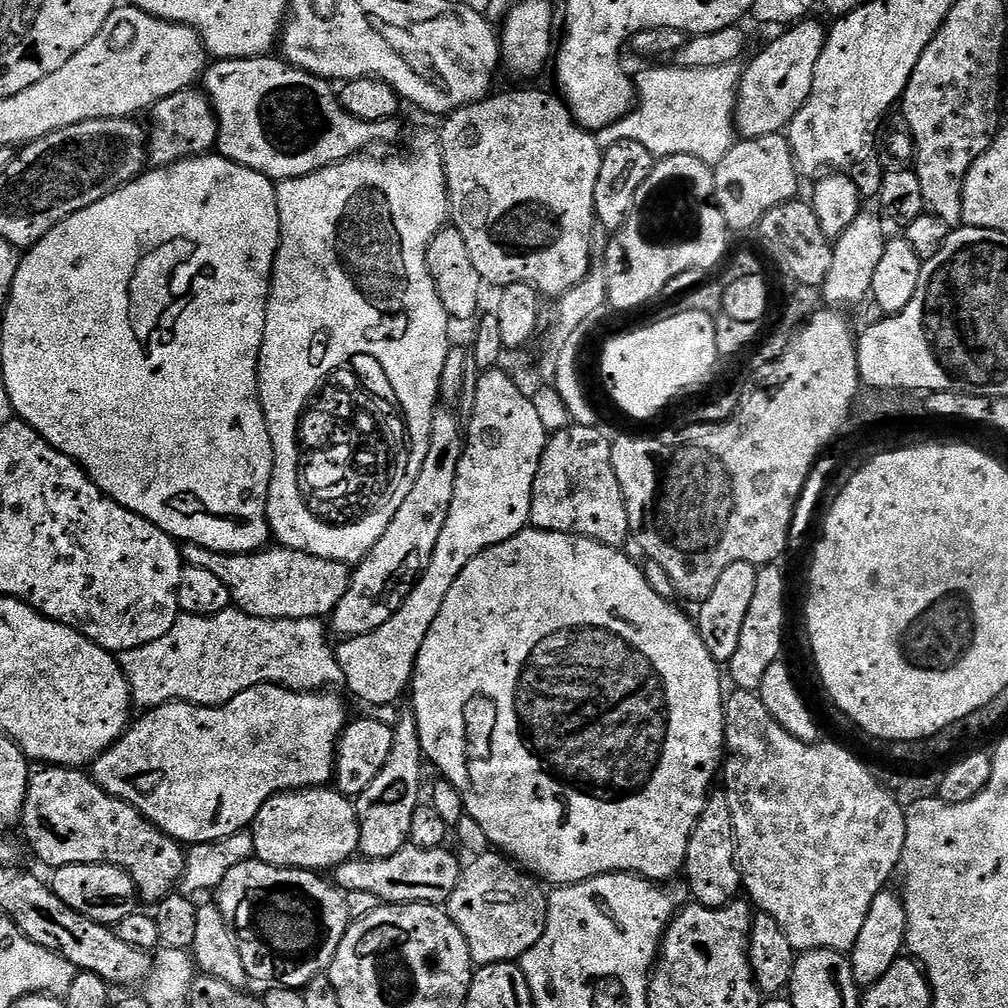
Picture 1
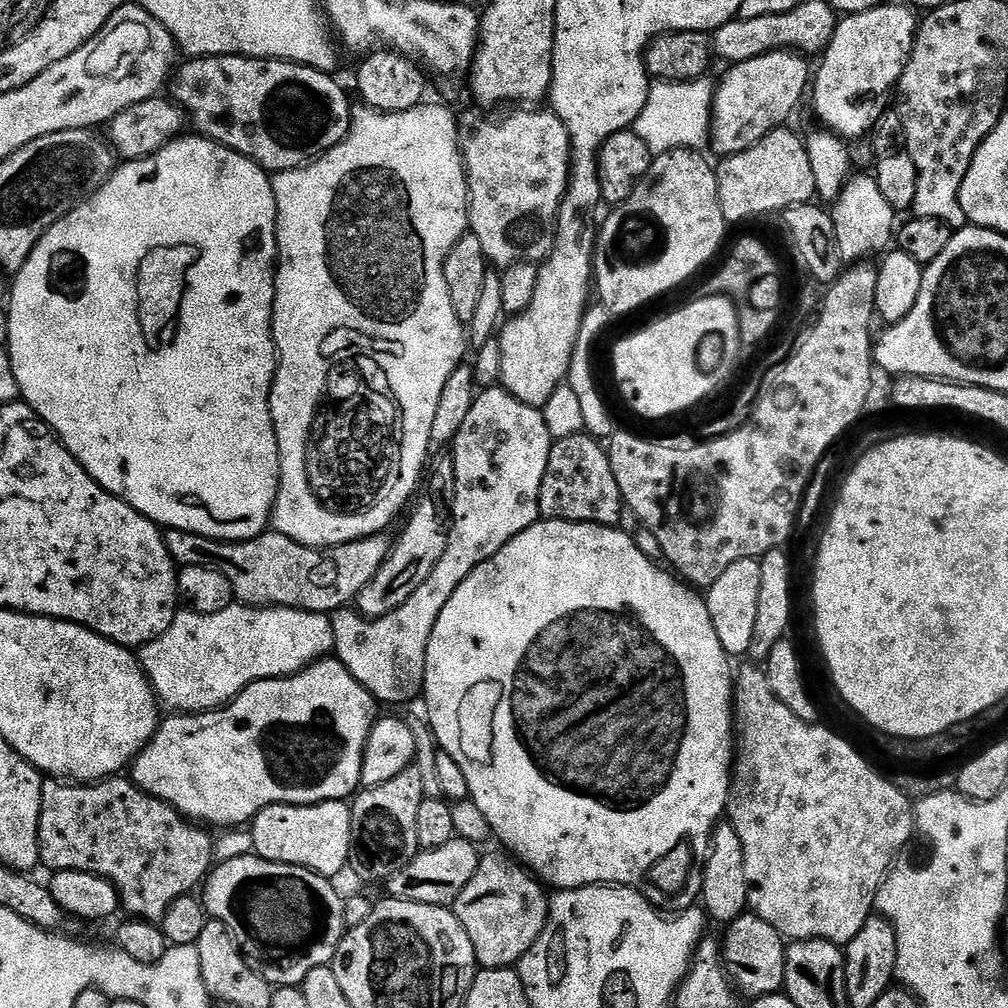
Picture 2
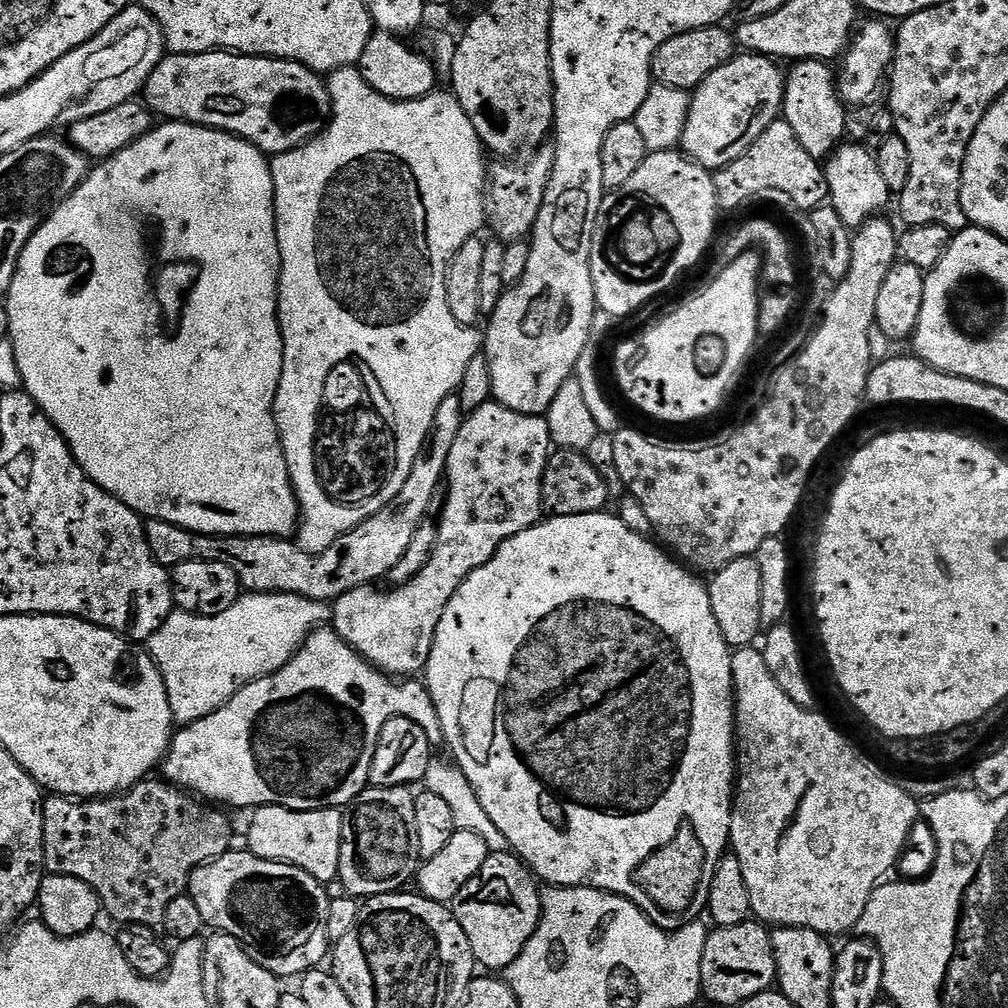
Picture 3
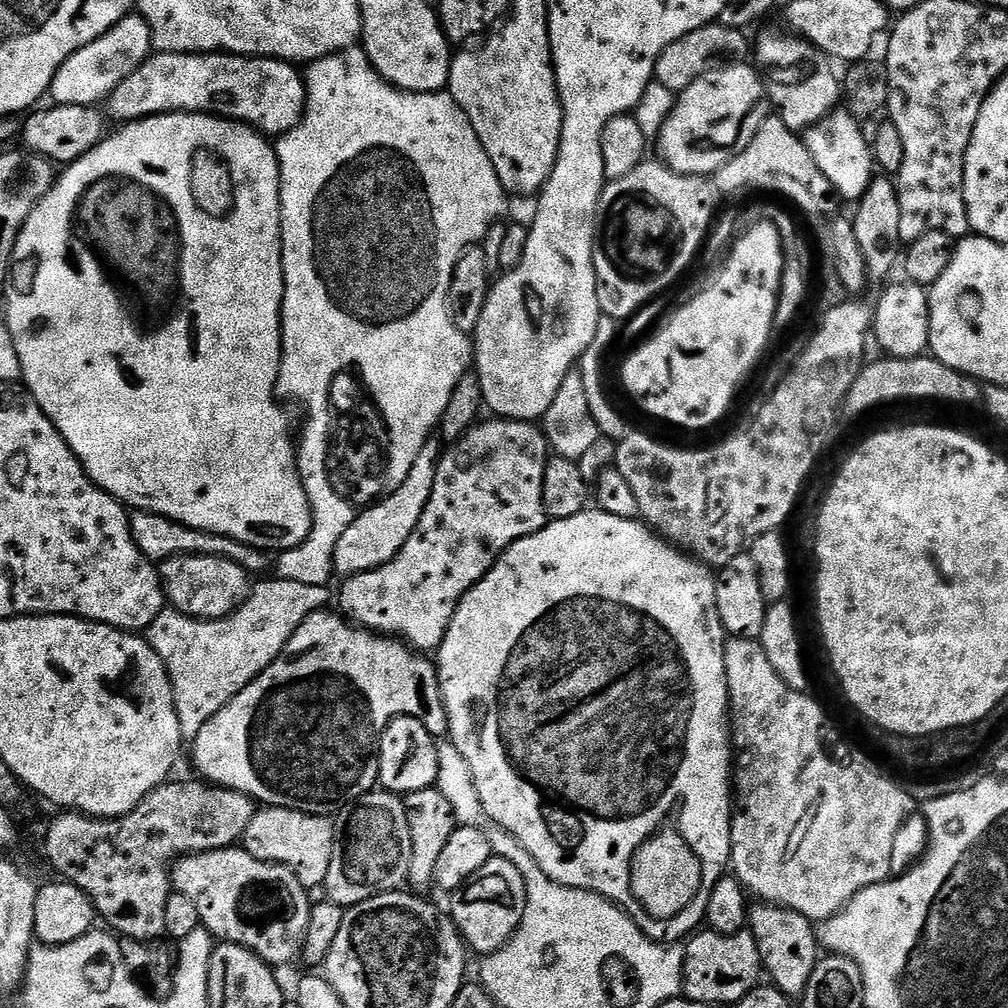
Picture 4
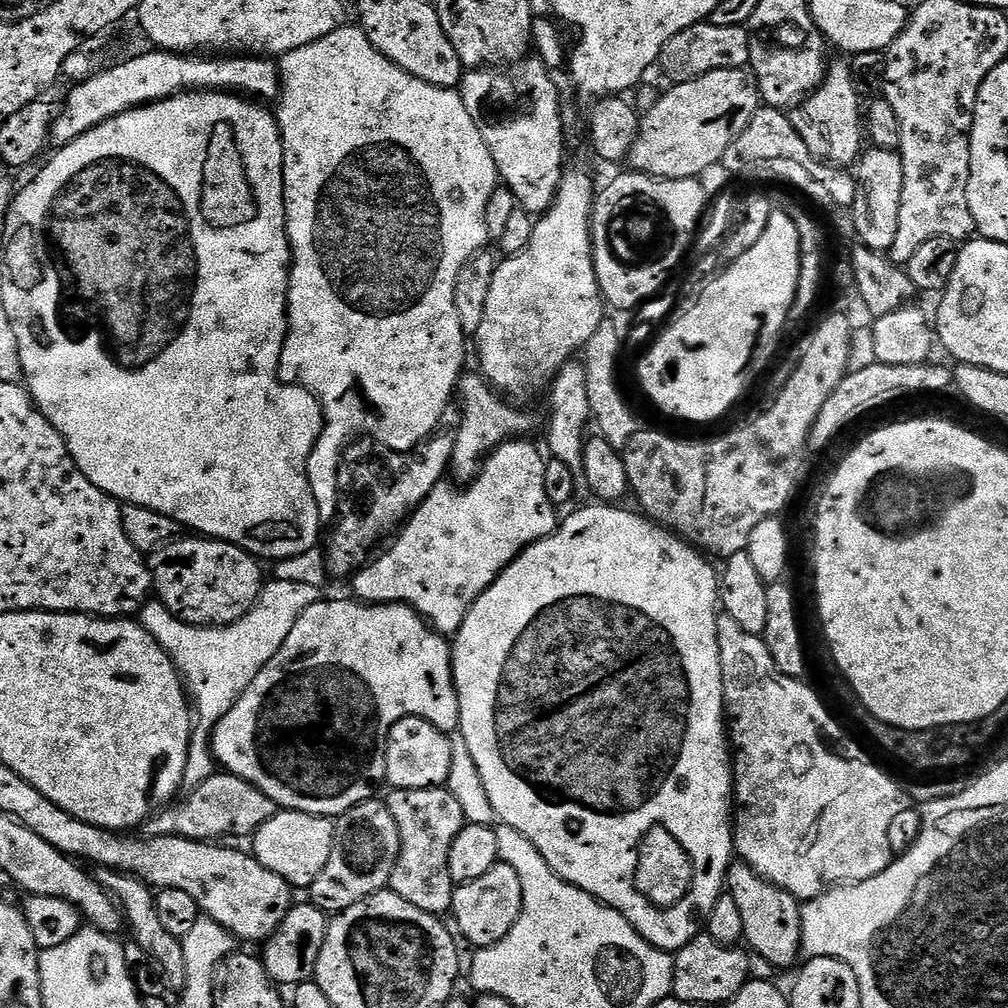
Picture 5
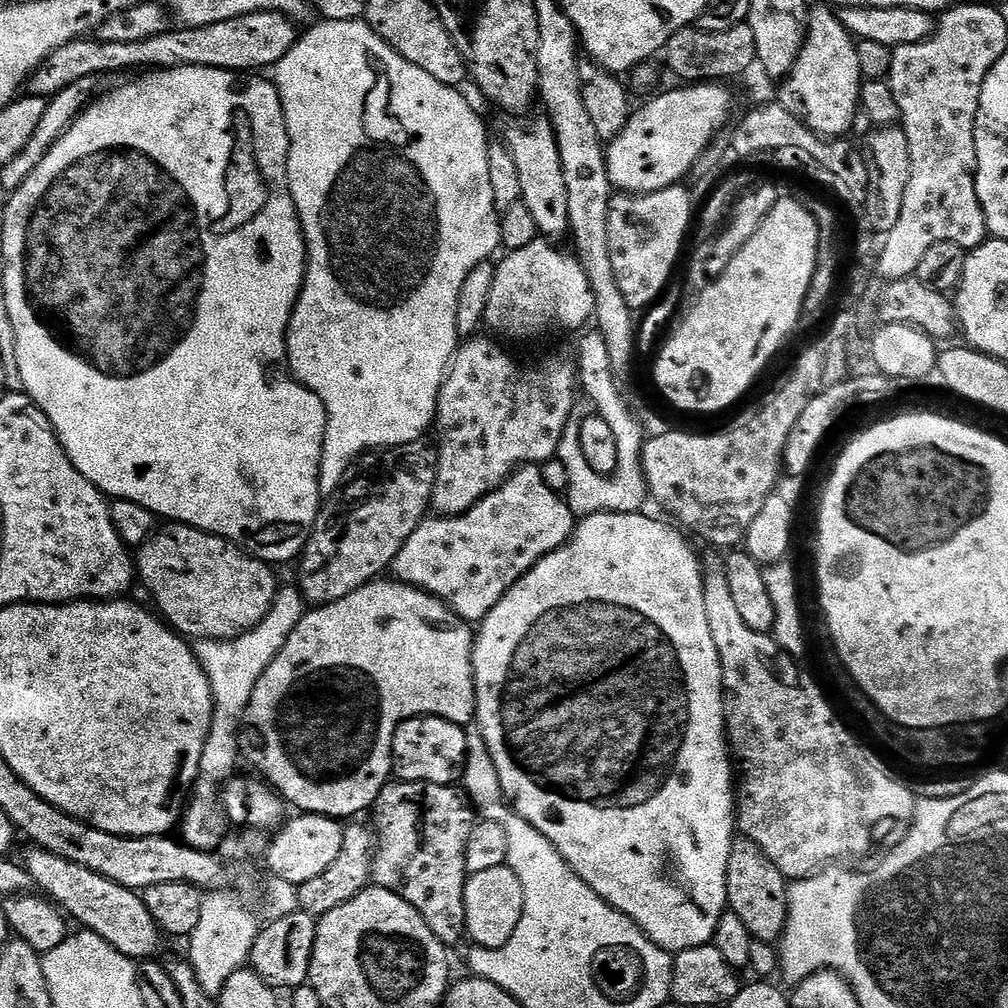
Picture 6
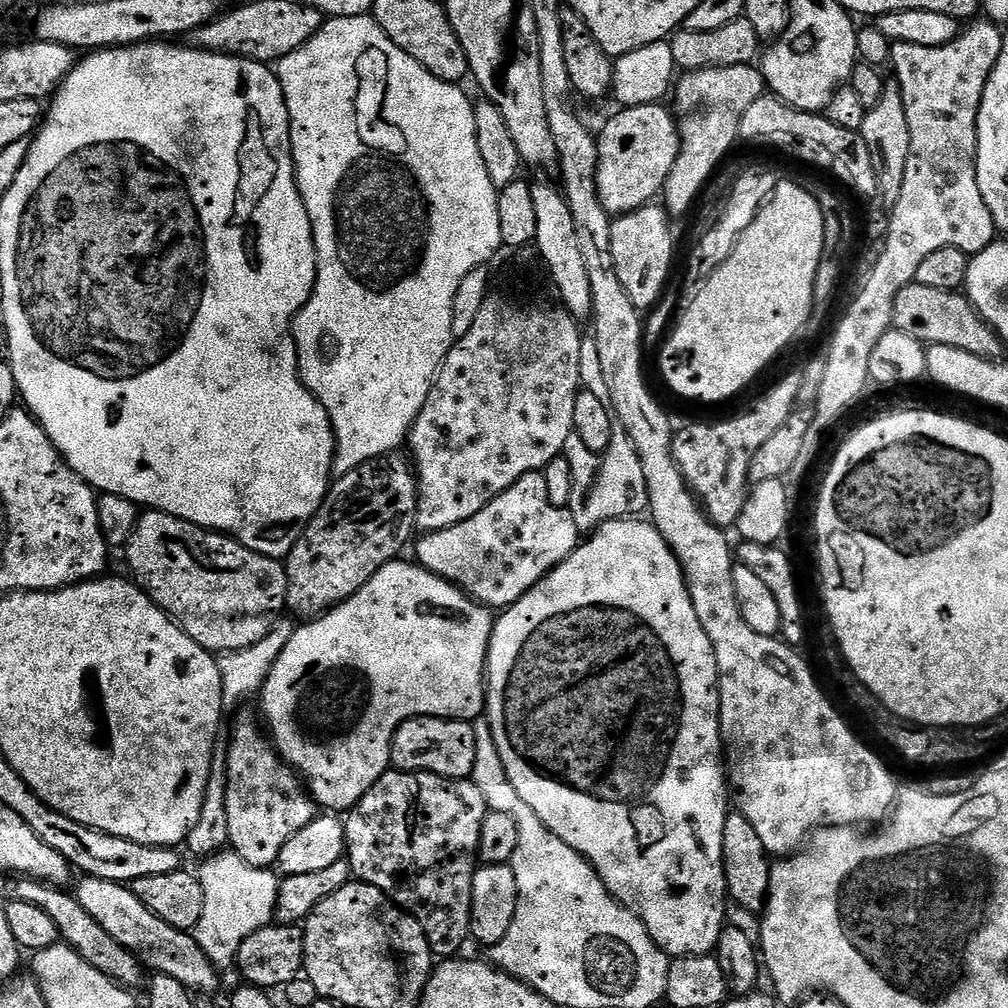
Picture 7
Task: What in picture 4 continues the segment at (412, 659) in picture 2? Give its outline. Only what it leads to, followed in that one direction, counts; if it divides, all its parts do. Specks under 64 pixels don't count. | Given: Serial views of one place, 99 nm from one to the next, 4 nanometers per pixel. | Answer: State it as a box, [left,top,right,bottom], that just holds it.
[339,418,550,654]

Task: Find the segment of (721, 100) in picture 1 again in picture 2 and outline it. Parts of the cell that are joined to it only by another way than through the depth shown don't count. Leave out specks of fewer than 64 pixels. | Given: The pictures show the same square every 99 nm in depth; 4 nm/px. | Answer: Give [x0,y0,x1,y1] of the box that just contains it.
[634,78,716,154]

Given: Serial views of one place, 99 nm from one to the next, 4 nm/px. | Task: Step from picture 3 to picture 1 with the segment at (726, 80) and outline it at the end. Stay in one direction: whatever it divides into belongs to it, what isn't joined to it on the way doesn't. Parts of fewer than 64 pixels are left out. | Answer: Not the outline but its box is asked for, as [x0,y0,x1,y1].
[734,18,826,139]

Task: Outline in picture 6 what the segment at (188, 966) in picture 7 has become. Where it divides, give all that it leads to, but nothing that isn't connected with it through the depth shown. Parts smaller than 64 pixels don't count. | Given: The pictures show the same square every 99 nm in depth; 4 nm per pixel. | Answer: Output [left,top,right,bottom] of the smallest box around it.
[22,846,162,962]

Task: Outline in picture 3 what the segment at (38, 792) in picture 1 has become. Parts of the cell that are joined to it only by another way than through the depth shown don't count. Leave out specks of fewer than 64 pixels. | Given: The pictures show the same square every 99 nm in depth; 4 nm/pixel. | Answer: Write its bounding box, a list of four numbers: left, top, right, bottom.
[43,778,234,929]

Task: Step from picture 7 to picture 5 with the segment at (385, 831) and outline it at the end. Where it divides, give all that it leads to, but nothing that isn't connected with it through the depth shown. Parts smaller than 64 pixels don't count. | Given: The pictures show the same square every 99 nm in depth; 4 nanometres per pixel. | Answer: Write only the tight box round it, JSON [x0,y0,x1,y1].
[386,786,466,917]

